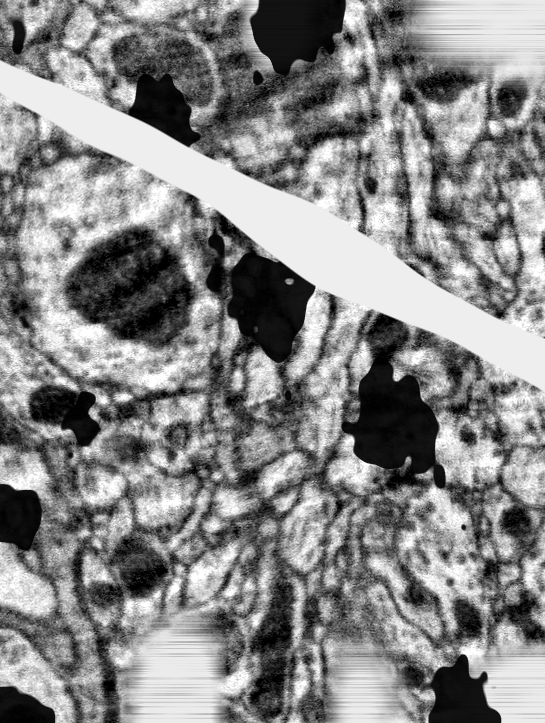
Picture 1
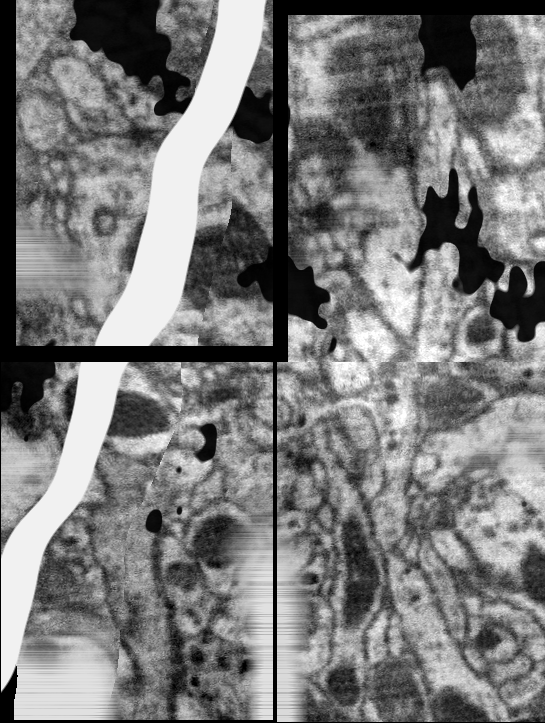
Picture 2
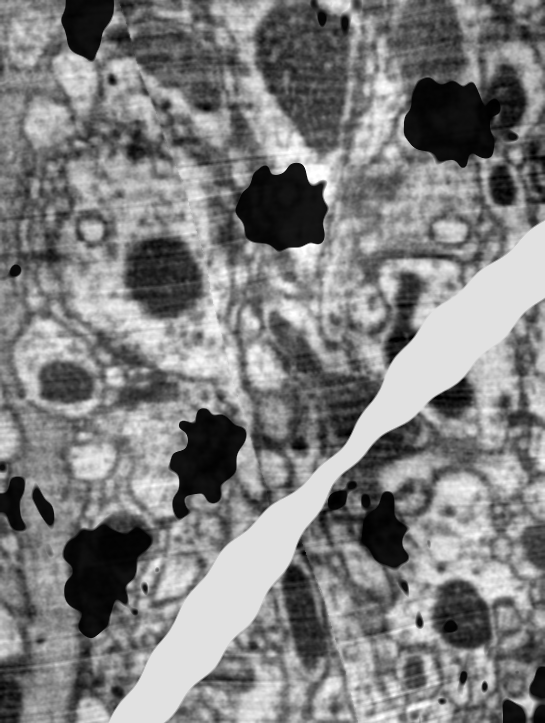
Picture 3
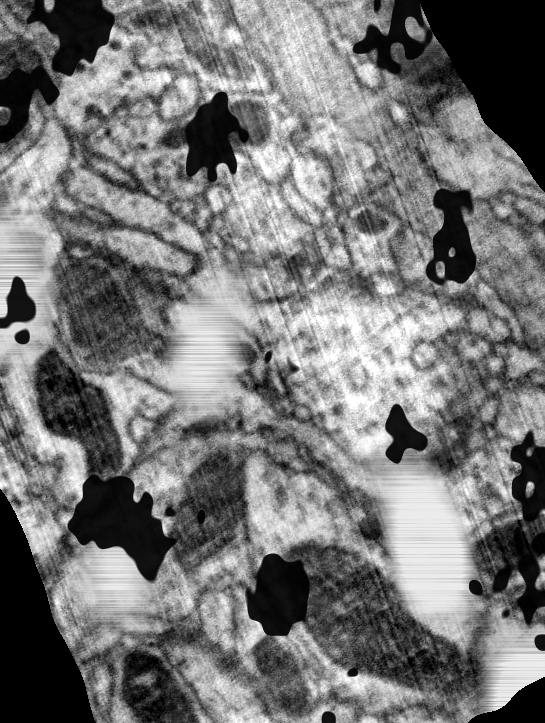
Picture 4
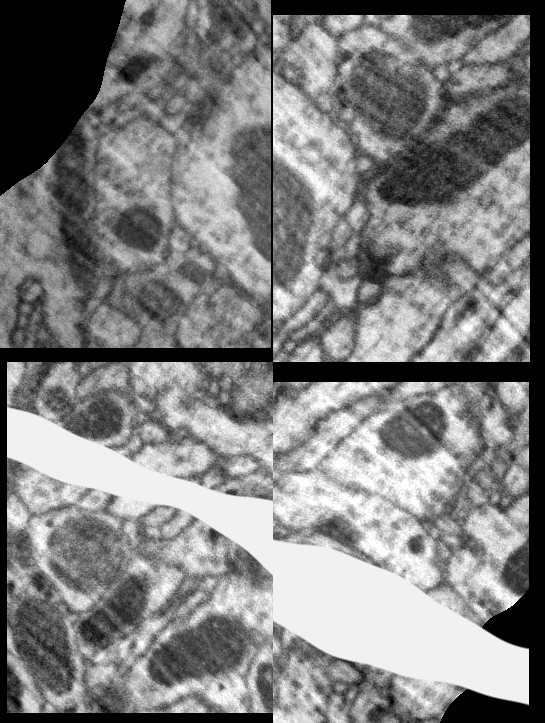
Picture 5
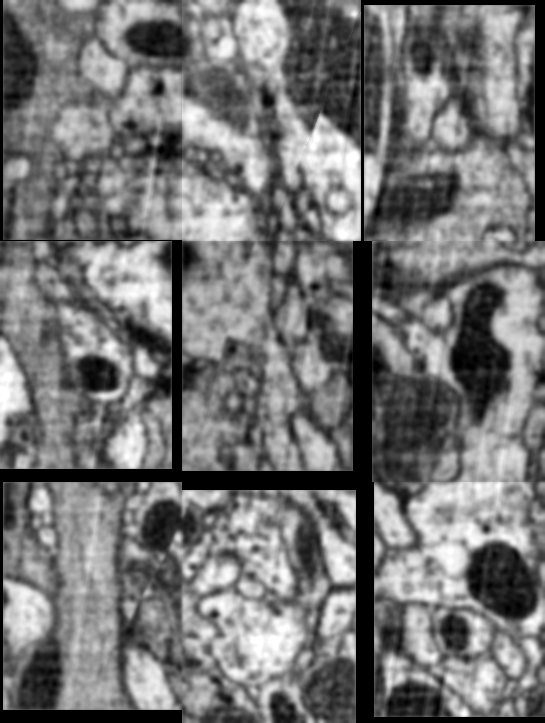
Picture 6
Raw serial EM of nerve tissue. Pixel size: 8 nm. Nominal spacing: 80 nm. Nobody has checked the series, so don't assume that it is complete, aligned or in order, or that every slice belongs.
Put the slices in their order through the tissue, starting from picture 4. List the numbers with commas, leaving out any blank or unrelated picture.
4, 6, 3, 2, 1, 5

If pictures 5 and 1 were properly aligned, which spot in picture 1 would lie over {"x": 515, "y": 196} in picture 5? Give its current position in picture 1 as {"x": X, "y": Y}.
{"x": 336, "y": 61}

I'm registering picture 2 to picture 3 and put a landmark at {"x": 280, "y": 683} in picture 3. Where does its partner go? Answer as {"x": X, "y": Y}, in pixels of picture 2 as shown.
{"x": 334, "y": 622}

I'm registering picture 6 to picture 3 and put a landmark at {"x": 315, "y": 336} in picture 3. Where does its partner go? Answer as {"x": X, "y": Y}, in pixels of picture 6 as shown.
{"x": 382, "y": 339}

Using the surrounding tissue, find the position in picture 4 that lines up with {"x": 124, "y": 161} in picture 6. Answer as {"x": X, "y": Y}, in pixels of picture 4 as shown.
{"x": 484, "y": 421}

